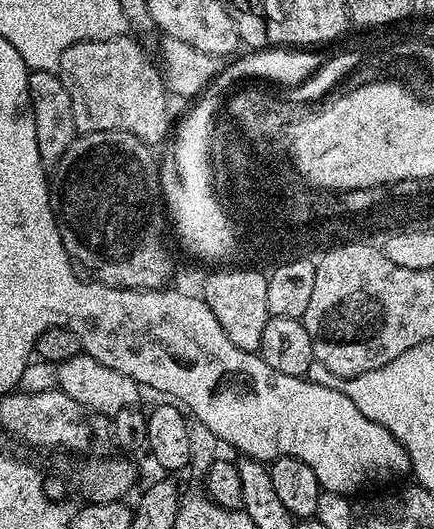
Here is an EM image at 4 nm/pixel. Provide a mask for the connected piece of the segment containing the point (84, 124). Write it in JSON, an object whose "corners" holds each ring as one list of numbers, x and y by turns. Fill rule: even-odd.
{"corners":[[132,36,79,42,62,52,58,71,66,92,74,104,74,124,81,134,125,130,149,148,170,134,168,101,161,71,144,55]]}

